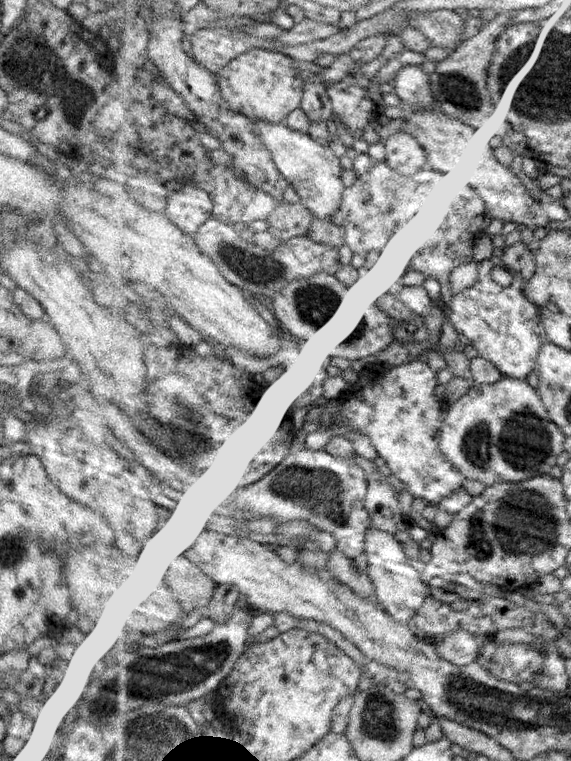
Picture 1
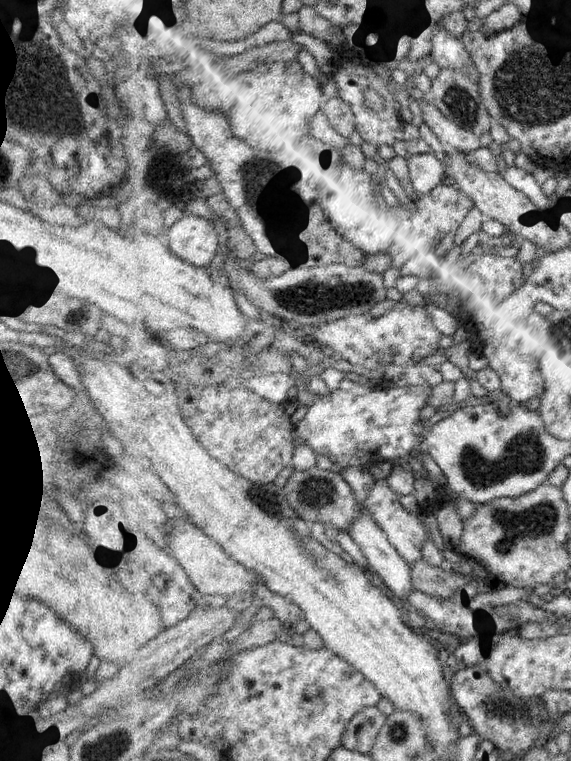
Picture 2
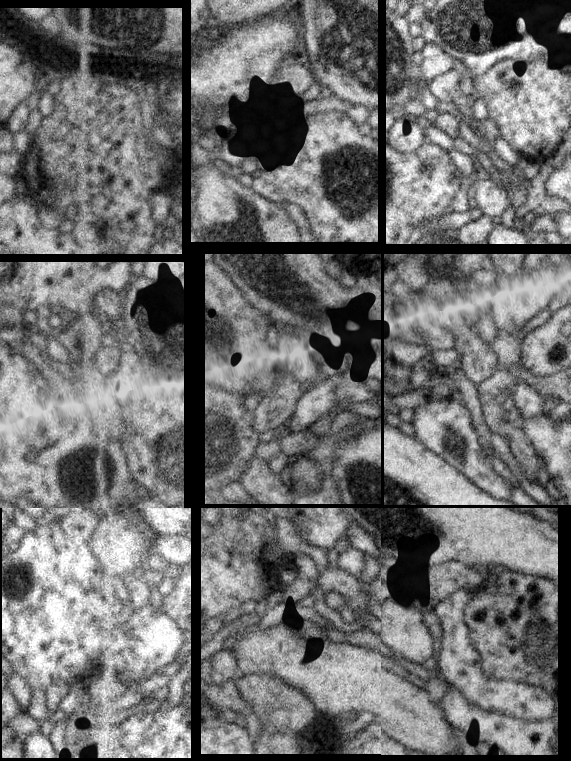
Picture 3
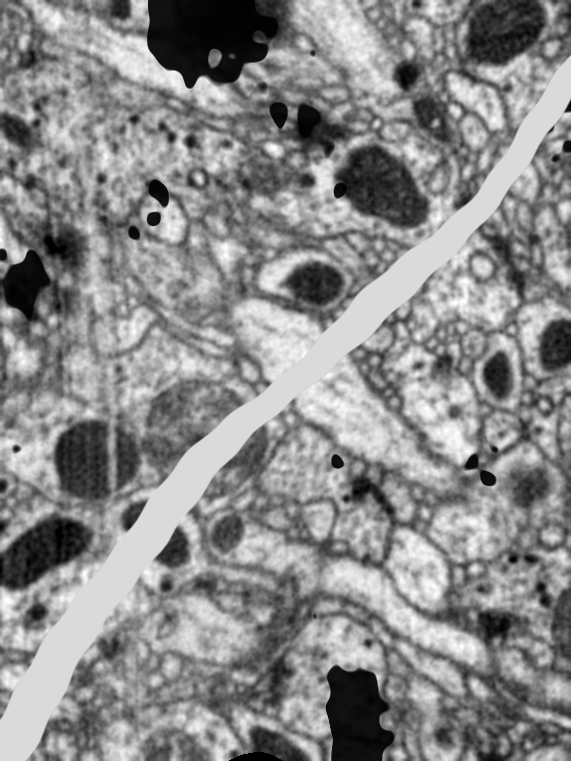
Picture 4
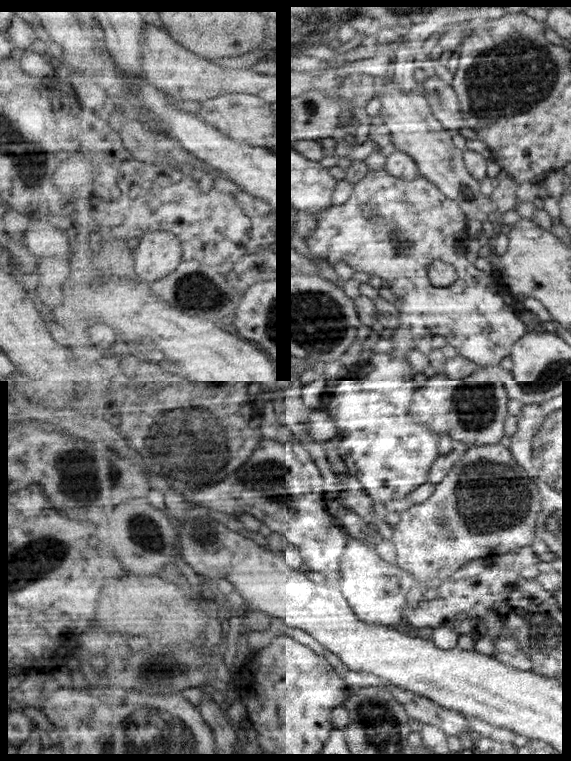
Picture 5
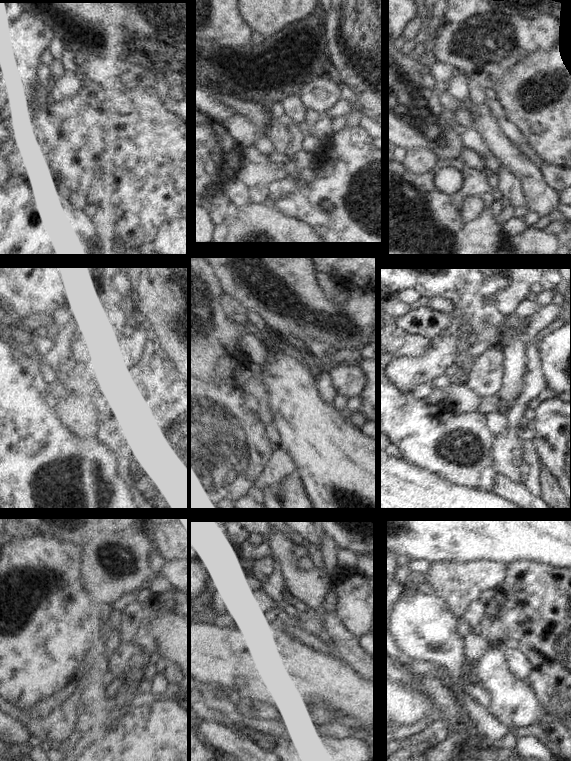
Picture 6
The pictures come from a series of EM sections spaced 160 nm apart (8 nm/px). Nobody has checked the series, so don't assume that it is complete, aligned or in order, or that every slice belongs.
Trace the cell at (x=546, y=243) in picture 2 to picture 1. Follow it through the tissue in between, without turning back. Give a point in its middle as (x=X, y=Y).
(x=455, y=152)

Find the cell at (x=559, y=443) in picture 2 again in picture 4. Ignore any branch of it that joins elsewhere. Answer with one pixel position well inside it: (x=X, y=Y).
(x=498, y=379)

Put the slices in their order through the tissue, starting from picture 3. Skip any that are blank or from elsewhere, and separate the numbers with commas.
3, 6, 4, 5, 1, 2

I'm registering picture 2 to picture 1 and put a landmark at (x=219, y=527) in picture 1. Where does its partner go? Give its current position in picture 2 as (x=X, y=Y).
(x=230, y=540)

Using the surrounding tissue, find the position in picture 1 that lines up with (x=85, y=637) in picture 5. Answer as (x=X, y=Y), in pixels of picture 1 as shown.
(x=75, y=623)

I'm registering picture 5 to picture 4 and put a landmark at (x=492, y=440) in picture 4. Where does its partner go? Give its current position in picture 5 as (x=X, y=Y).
(x=459, y=457)

